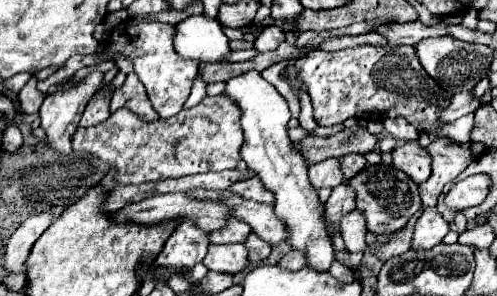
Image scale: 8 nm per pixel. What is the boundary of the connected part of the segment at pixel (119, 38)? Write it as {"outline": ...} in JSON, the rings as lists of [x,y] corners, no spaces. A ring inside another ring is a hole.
{"outline":[[[132,19],[122,21],[122,23],[118,23],[112,29],[110,41],[106,41],[106,45],[102,47],[102,53],[70,57],[62,69],[58,69],[48,79],[37,83],[37,88],[42,93],[48,93],[48,89],[52,85],[66,81],[78,69],[82,69],[82,67],[94,67],[94,65],[100,65],[104,61],[114,61],[116,55],[122,55],[122,57],[126,57],[134,65],[134,73],[138,75],[138,79],[146,87],[146,93],[150,95],[150,103],[160,113],[160,117],[162,119],[172,117],[172,115],[180,113],[184,101],[190,95],[192,81],[194,81],[196,73],[198,73],[198,61],[178,57],[178,53],[172,47],[172,35],[174,35],[174,25],[168,25],[168,23],[160,23],[160,21],[138,21],[136,23]]]}

